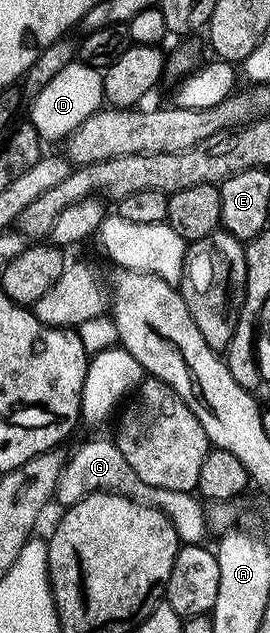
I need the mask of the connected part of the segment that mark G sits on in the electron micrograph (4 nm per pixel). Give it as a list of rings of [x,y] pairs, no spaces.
[[[114,439],[87,440],[75,453],[71,452],[66,457],[66,464],[56,484],[54,499],[60,500],[63,506],[70,506],[86,496],[92,496],[94,492],[112,492],[141,506],[161,510],[169,518],[169,522],[173,522],[173,530],[177,530],[183,544],[203,544],[207,534],[209,535],[208,513],[204,505],[190,492],[161,490],[161,486],[149,486],[149,482],[144,482],[137,475],[137,470],[133,470],[133,466],[125,462],[125,454],[121,454]]]

